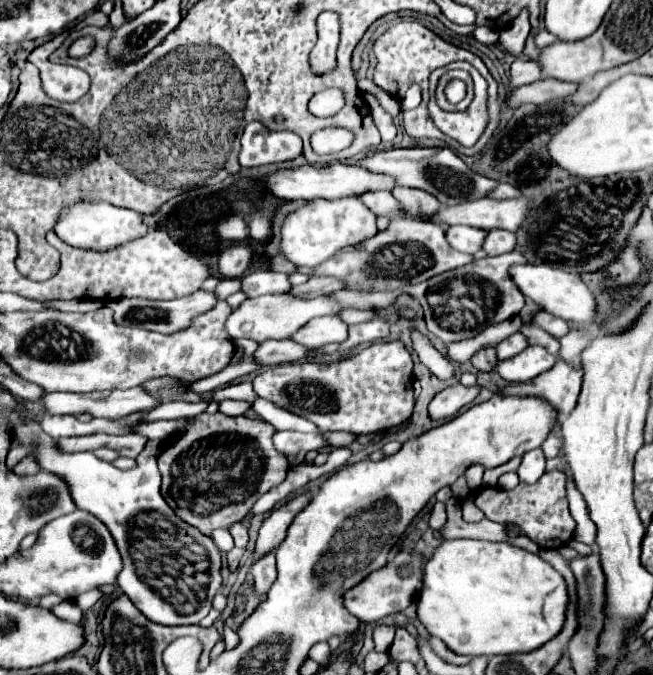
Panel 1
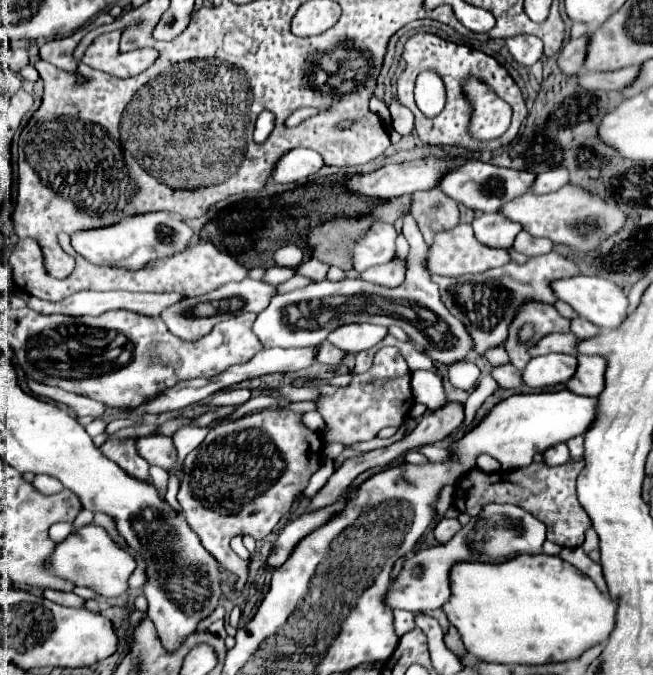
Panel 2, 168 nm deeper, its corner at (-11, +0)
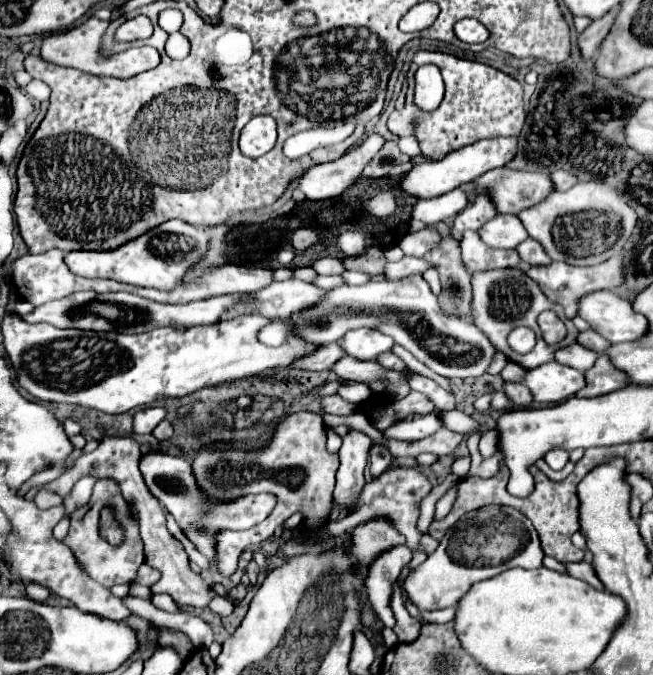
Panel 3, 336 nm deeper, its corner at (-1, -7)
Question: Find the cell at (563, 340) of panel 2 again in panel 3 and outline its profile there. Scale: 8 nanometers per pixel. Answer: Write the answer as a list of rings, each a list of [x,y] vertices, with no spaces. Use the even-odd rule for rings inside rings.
[[[573,343],[573,345],[567,345],[567,347],[561,347],[555,351],[555,361],[559,363],[565,363],[573,369],[579,369],[579,371],[587,371],[593,367],[597,359],[597,353],[593,353],[591,349],[585,349],[581,347],[579,343]]]

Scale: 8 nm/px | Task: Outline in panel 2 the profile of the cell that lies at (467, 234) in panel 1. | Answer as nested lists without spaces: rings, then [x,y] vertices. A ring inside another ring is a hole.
[[[495,212],[495,214],[483,214],[473,220],[475,238],[479,242],[485,242],[493,248],[511,248],[515,236],[523,230],[519,222],[511,222],[507,216]]]

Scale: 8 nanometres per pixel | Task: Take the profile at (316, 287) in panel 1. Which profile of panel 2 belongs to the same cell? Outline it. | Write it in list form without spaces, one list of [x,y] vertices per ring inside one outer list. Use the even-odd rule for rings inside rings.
[[[391,260],[387,264],[373,266],[373,268],[365,270],[361,274],[361,278],[377,282],[377,284],[383,284],[383,286],[389,286],[389,288],[395,288],[395,286],[399,286],[405,280],[405,270],[407,270],[407,262]]]

